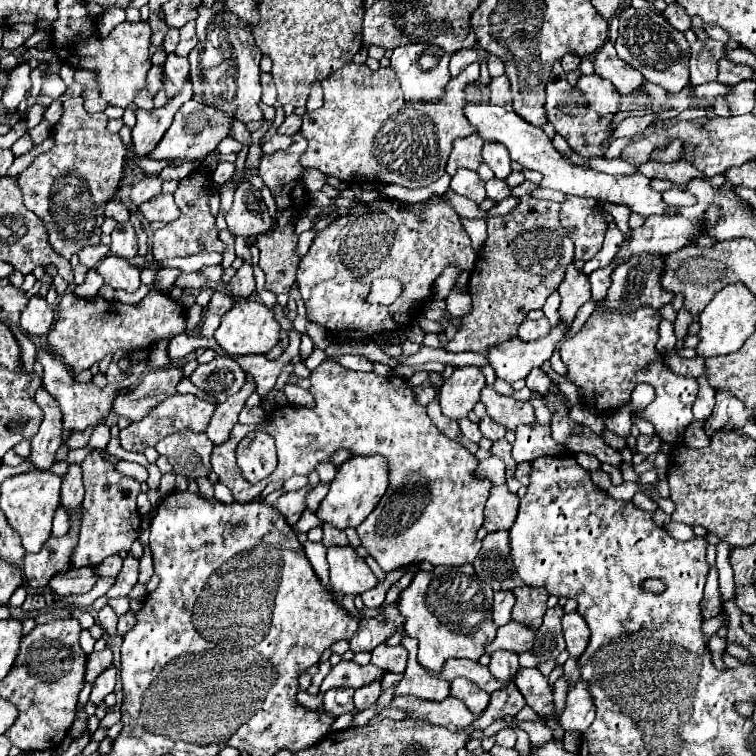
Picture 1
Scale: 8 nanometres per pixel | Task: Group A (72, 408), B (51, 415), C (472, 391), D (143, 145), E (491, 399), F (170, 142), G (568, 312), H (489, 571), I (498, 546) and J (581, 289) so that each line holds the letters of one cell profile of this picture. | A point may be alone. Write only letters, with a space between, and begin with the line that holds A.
A
B
C
D
E
F
G J
H I

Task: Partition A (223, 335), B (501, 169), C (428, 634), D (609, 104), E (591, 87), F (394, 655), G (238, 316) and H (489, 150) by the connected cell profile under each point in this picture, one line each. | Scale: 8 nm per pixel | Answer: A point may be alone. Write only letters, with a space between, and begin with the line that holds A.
A G
B H
C
D E
F

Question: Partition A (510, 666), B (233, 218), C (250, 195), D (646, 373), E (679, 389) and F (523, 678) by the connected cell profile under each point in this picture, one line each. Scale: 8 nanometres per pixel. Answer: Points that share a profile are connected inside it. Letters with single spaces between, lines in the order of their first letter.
A
B C
D E
F

